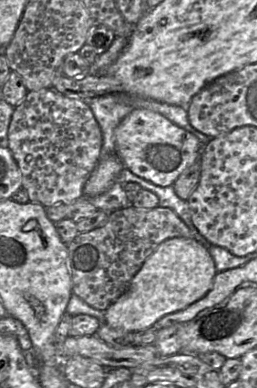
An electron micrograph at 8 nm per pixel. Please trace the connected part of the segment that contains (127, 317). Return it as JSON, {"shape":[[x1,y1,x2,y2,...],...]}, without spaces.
{"shape":[[193,237,167,239,145,260,127,291,104,311,103,323,126,332,155,327,163,316,181,311,203,298,212,288,216,273,209,250,199,241]]}

